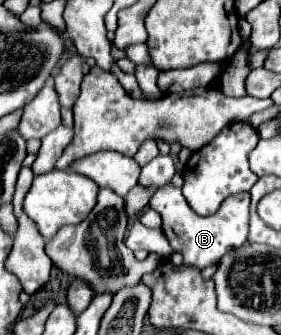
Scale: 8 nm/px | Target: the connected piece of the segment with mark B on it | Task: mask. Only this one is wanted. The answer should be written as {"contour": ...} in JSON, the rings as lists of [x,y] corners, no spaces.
{"contour":[[[164,185],[152,195],[150,207],[160,213],[162,231],[168,237],[172,249],[182,255],[186,267],[196,267],[202,271],[208,265],[216,265],[228,251],[238,249],[248,239],[248,207],[250,207],[248,193],[232,195],[220,205],[220,209],[214,215],[200,217],[190,209],[180,189],[176,189],[174,185]]]}

